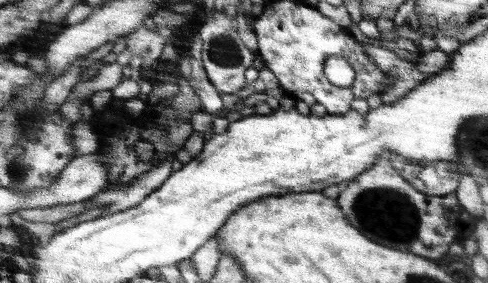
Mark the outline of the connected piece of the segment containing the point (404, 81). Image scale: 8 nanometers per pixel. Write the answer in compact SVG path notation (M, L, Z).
M362 42L362 45L366 47L368 57L376 63L376 66L382 69L389 79L394 78L394 85L390 89L384 90L380 95L383 104L392 104L396 100L404 98L408 92L420 86L422 82L426 82L433 75L430 73L424 75L416 67L416 62L401 58L386 47L379 47L377 43Z

